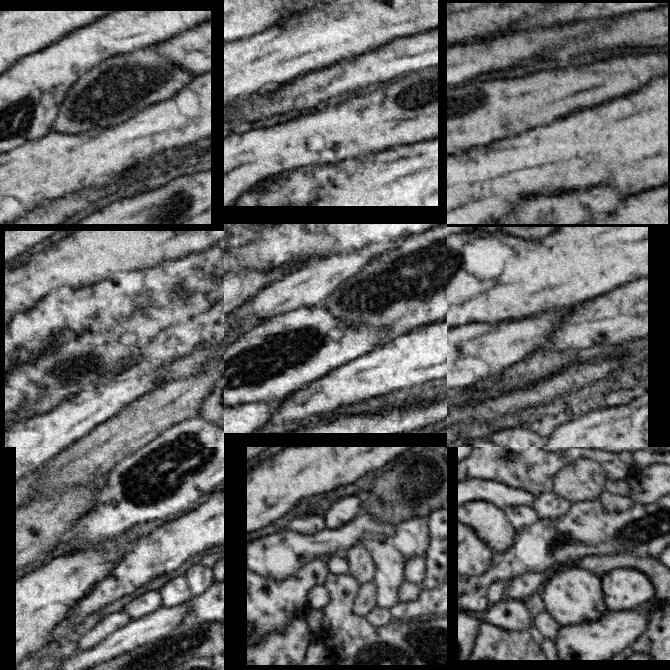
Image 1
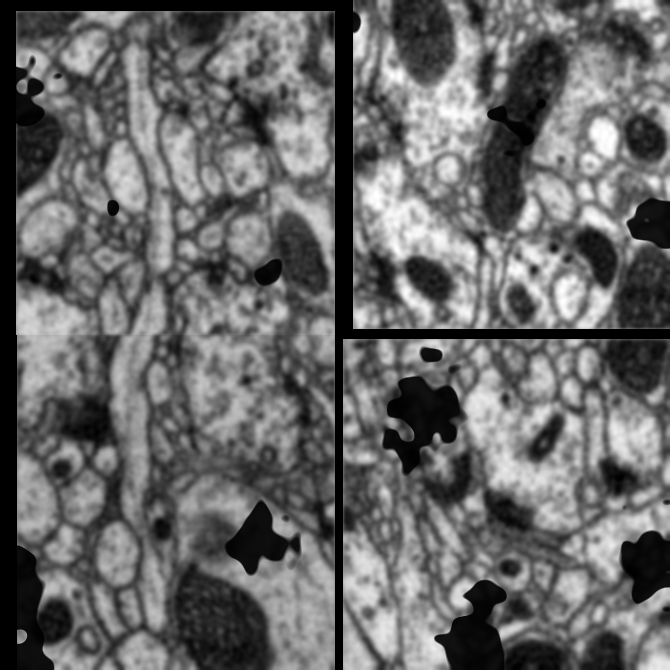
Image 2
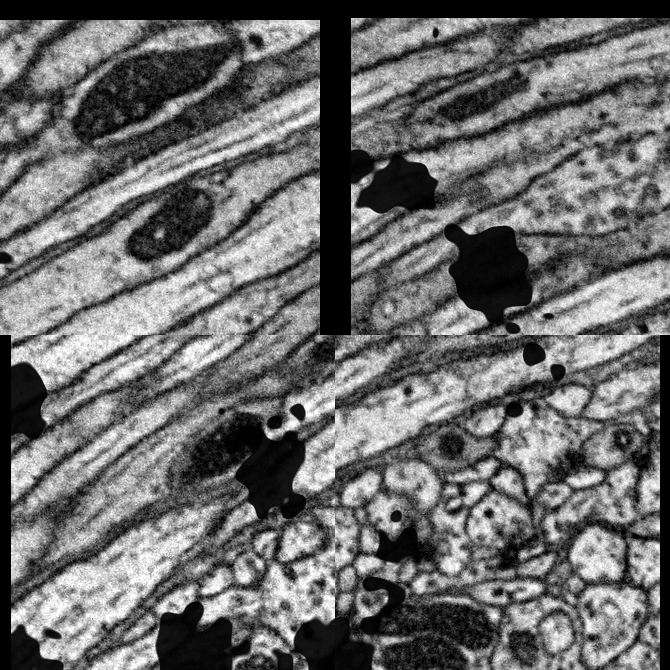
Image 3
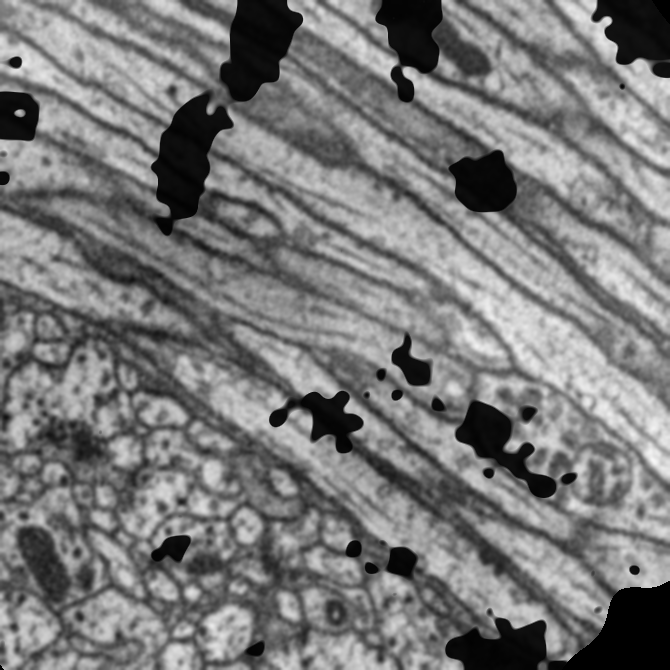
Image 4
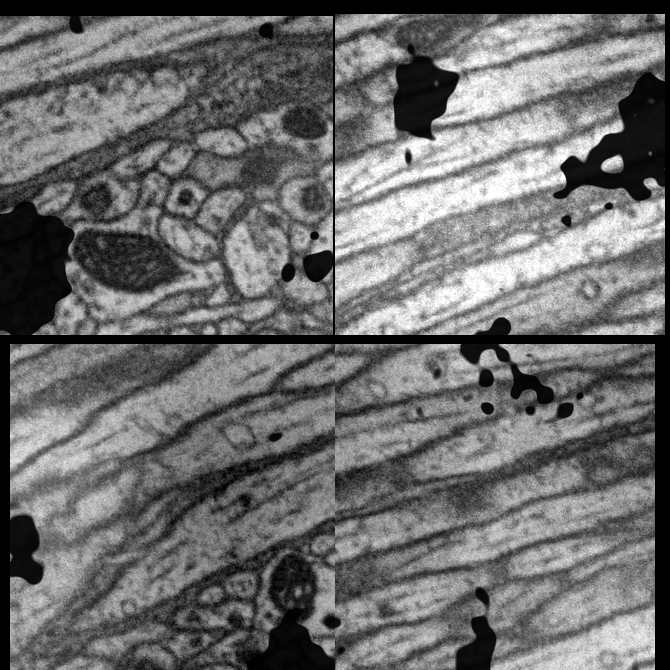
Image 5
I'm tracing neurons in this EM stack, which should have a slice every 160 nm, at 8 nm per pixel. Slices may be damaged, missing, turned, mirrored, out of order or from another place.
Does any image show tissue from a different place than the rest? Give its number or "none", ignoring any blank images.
2

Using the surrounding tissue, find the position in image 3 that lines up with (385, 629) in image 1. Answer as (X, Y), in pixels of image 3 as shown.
(406, 609)

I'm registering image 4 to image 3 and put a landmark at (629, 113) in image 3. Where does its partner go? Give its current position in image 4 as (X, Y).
(612, 413)

